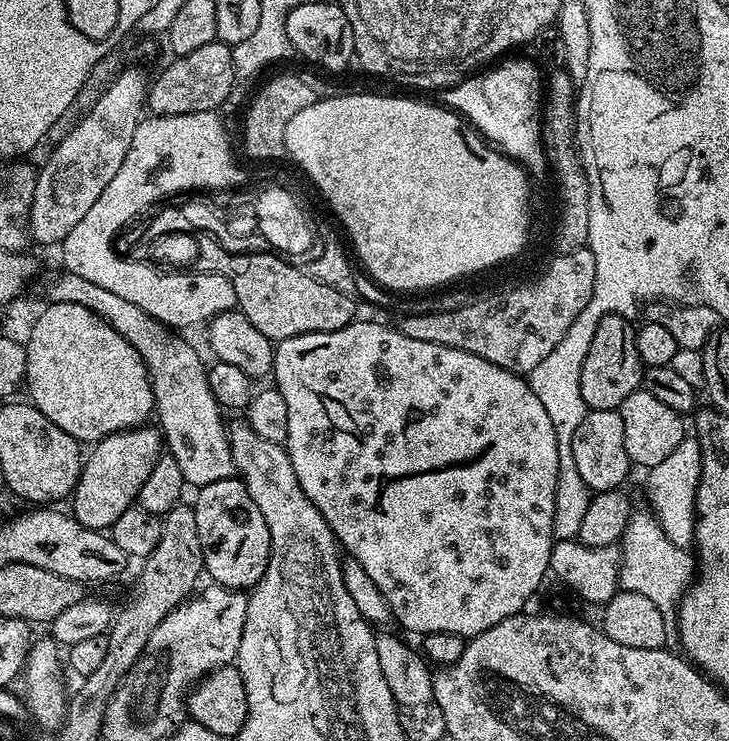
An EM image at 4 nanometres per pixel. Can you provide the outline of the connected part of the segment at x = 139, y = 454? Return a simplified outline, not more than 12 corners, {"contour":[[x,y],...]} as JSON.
{"contour":[[155,427],[91,445],[70,497],[82,526],[111,529],[162,455]]}

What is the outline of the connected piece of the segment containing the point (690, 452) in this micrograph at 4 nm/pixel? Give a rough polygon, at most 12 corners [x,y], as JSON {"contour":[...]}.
{"contour":[[700,442],[647,469],[651,511],[682,549],[696,534]]}

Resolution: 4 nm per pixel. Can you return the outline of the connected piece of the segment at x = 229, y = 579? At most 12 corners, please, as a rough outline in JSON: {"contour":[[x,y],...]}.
{"contour":[[243,479],[203,485],[192,508],[203,571],[251,590],[270,530]]}

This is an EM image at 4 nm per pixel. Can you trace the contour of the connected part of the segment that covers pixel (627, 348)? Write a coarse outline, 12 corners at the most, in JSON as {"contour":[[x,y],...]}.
{"contour":[[596,324],[580,371],[589,410],[619,409],[641,387],[636,328]]}

